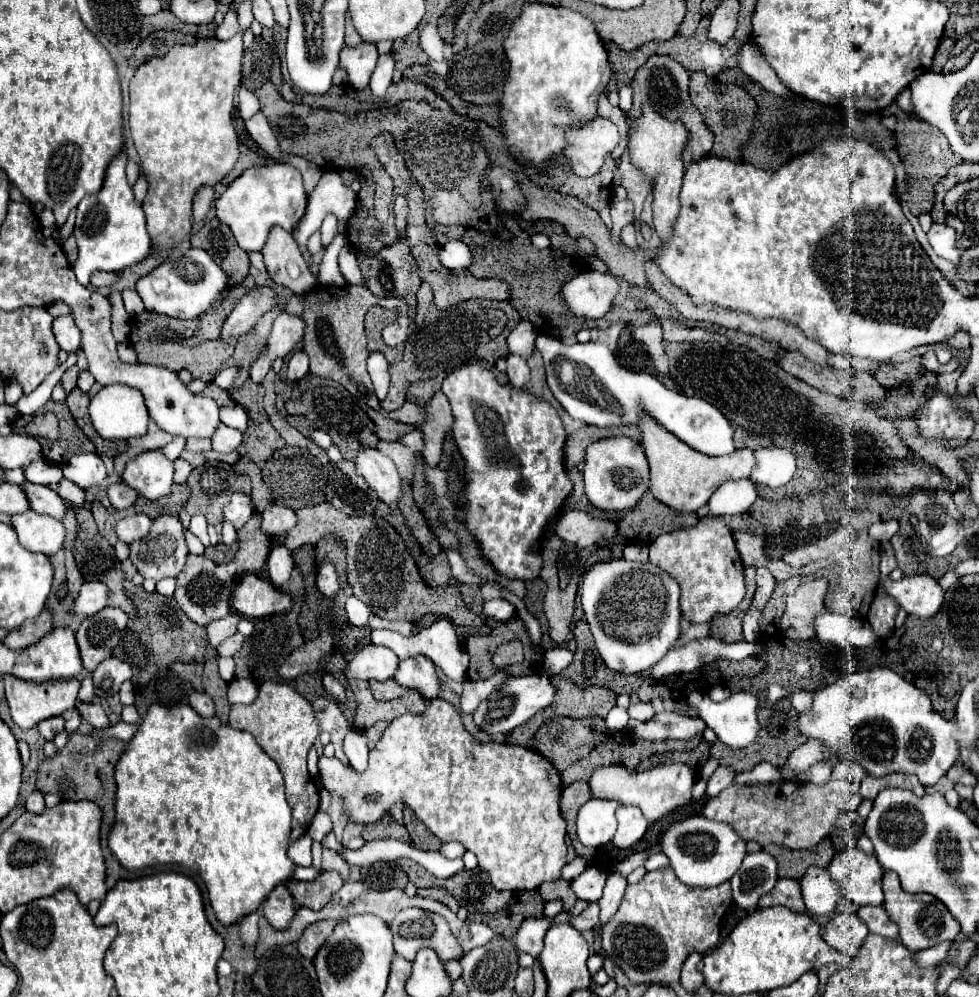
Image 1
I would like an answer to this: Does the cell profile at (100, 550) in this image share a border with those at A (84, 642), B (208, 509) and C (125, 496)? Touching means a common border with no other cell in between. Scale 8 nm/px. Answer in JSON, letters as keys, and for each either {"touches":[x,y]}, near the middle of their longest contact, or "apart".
{"A":{"touches":[120,608]},"B":"apart","C":"apart"}

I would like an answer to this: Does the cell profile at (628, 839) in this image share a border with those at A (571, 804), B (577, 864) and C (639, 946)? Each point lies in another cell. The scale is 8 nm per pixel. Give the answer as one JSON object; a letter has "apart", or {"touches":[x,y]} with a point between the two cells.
{"A":"apart","B":"apart","C":"apart"}

